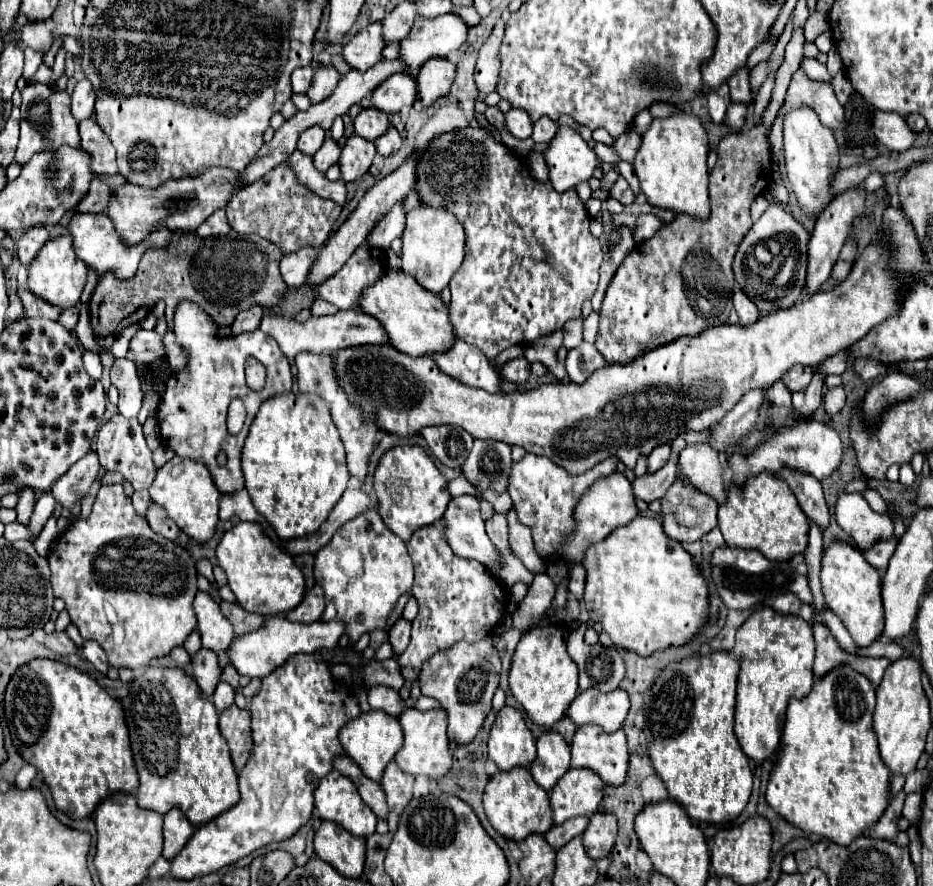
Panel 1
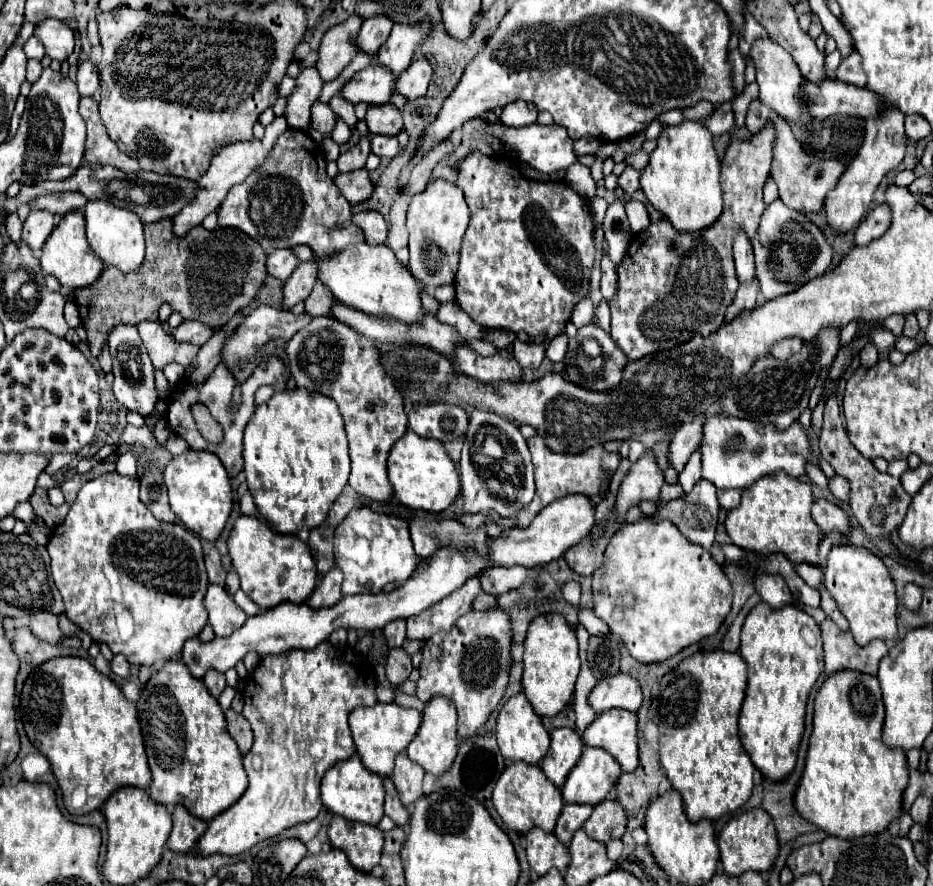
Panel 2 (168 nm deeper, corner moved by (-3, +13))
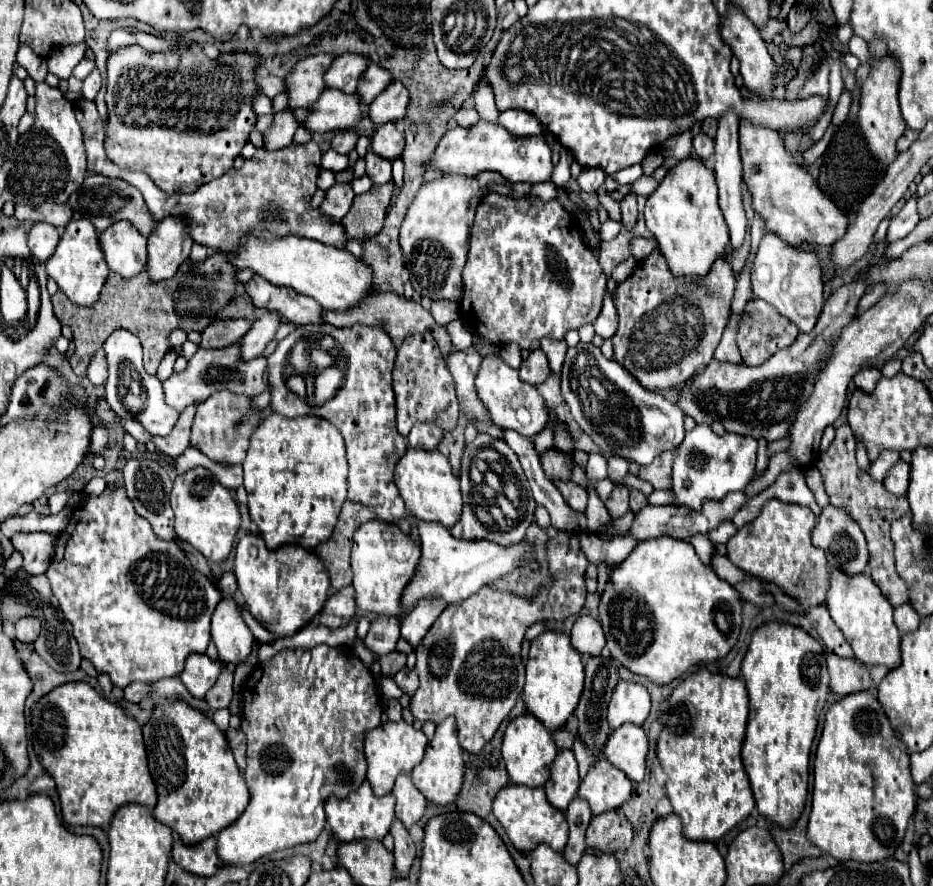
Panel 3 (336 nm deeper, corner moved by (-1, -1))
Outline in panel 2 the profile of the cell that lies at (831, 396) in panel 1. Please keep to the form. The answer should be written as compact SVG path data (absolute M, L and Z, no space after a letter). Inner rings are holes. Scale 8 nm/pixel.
M832 396L826 402L822 432L820 432L820 452L822 452L822 458L836 470L836 474L840 474L840 476L850 480L850 486L852 486L850 508L852 508L856 520L860 522L860 526L866 530L868 536L872 536L872 538L886 536L886 534L894 532L902 524L902 520L906 516L906 510L908 510L908 506L912 502L912 496L902 488L900 478L894 478L890 474L878 472L874 462L870 458L864 458L854 448L854 444L850 444L850 440L846 436L846 428L844 428L842 418L840 418L840 406L838 406L838 398L836 396ZM874 506L884 510L884 520L880 524L876 524L872 520L872 508Z

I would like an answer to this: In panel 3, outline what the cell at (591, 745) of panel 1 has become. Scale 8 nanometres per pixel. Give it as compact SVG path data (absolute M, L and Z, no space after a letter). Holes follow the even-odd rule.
M624 724L606 742L604 758L620 768L632 782L642 782L646 772L648 736L642 726Z

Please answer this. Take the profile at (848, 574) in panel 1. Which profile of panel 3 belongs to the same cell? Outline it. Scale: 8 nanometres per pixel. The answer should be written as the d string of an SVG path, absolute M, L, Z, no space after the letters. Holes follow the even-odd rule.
M840 570L832 572L830 592L828 592L828 610L836 626L842 630L846 642L852 646L856 658L870 664L884 664L888 670L894 670L900 660L900 632L892 620L894 608L882 596L880 588L870 576L846 576Z

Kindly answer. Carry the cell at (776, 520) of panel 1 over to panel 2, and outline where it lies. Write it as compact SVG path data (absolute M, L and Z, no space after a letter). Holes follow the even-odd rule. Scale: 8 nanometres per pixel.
M774 472L758 480L758 484L742 490L742 500L736 508L728 510L726 516L726 532L742 550L754 550L760 554L774 554L782 552L792 562L798 564L816 564L818 562L818 542L820 542L820 528L814 524L810 516L812 506L812 490L810 484L802 480L794 480L786 476L786 472Z

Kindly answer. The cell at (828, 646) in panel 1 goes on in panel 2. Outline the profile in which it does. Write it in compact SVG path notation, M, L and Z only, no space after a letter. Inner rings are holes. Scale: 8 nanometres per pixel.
M826 618L820 624L820 630L822 630L822 640L824 640L824 674L826 676L830 676L838 670L858 670L858 672L866 672L866 674L876 676L880 658L888 654L888 648L886 648L884 640L872 640L866 646L858 646L856 640L850 636L850 632L840 630L830 618Z

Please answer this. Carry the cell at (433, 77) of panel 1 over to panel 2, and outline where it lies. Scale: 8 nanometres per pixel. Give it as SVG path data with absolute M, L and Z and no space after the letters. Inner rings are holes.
M418 56L410 64L410 68L396 78L396 92L404 94L408 100L416 100L426 94L430 80L432 80L430 62L424 56Z

